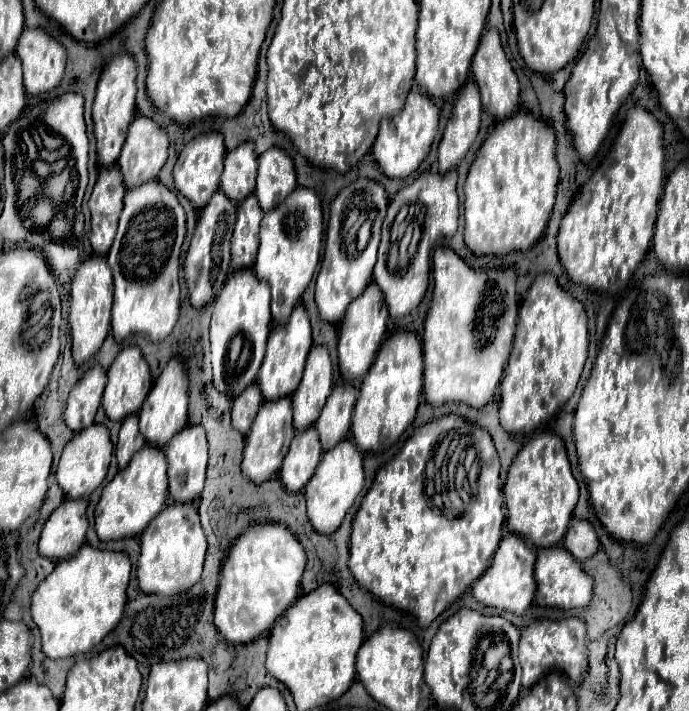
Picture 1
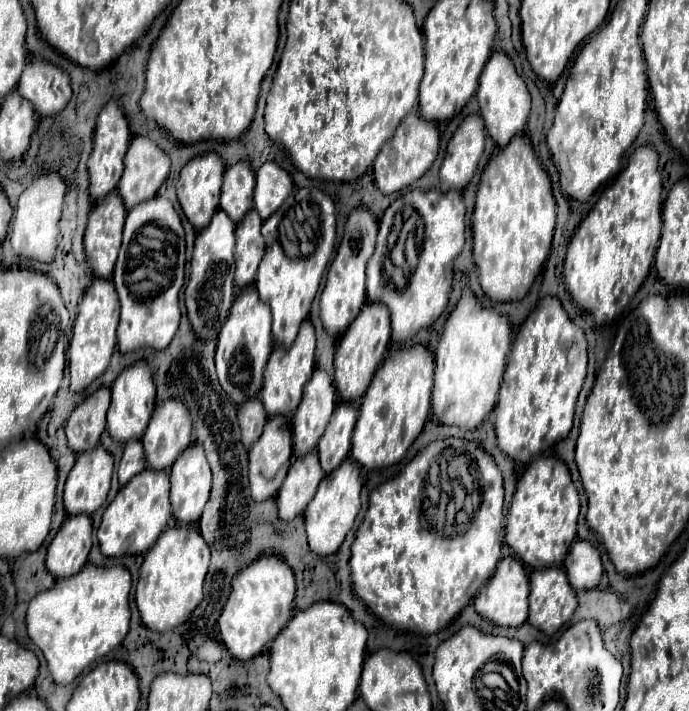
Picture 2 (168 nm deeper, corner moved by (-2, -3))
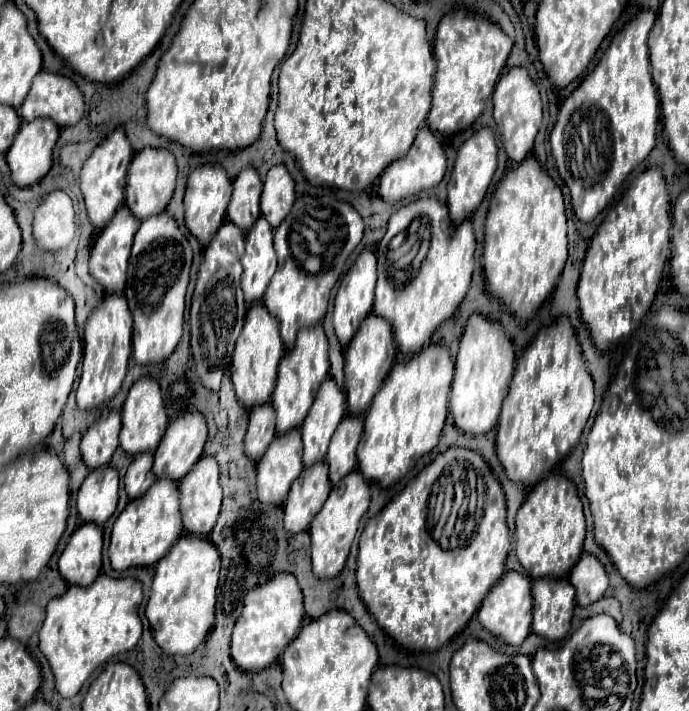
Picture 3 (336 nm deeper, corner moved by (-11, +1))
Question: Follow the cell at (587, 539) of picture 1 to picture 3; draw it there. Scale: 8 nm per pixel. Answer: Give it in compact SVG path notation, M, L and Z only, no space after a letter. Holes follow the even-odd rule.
M582 553L576 567L572 567L568 581L576 589L576 603L580 607L588 607L590 603L602 599L608 589L608 575L602 563L588 553Z

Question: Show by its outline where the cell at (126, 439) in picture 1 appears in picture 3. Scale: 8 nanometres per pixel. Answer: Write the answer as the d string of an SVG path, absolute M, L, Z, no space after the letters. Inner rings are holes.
M136 455L132 465L128 467L124 485L126 485L126 493L130 495L130 499L142 497L156 483L156 477L150 473L152 459L154 459L154 455Z

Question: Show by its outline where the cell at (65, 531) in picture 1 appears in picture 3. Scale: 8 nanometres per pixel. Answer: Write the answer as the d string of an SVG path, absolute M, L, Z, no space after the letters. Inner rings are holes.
M94 523L78 527L58 561L60 575L70 585L90 587L102 569L102 529Z

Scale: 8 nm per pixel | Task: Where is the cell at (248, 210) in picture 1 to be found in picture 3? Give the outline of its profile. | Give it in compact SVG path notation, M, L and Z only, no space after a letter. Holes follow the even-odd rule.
M262 217L246 235L246 253L242 257L242 291L248 305L260 303L276 271L276 251L272 247L272 227Z

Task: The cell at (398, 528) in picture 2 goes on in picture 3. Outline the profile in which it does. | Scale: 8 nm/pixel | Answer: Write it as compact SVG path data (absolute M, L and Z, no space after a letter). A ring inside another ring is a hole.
M452 447L452 449L448 449L446 453L438 455L428 467L424 467L424 469L416 475L416 479L412 479L412 481L406 485L406 489L404 489L398 497L394 497L394 501L390 501L376 517L372 517L372 519L366 523L364 533L362 533L362 537L360 537L360 545L358 545L358 569L356 569L356 581L358 581L360 597L362 597L362 601L366 603L370 615L374 617L374 621L394 639L397 646L403 649L410 649L410 651L438 651L446 641L450 641L458 631L462 631L462 629L466 627L466 623L468 623L468 621L472 619L472 615L478 611L482 599L490 593L490 589L500 581L500 577L502 577L504 571L506 571L506 555L508 555L508 551L510 551L510 529L508 529L508 525L506 525L506 497L504 497L502 487L500 487L500 483L498 483L498 479L496 479L496 475L494 475L492 471L490 471L490 497L488 497L488 501L484 503L484 515L482 515L482 519L480 519L480 523L478 523L478 529L476 529L474 537L466 543L466 547L458 547L458 549L452 549L452 551L444 551L444 549L430 537L430 533L428 533L428 529L426 529L428 499L430 499L432 487L434 487L434 483L444 475L444 471L446 471L454 461L460 461L460 459L464 457L464 453L470 453L470 451L464 451L464 449L460 449L460 447Z

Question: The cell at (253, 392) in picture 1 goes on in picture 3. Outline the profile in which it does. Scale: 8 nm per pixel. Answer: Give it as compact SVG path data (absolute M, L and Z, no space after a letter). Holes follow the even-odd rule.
M272 403L256 405L250 411L250 423L244 437L244 455L252 461L258 461L268 445L276 437L276 411Z

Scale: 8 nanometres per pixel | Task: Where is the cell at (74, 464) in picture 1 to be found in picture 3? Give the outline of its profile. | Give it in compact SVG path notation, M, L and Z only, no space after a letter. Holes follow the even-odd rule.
M114 467L92 471L78 491L78 513L84 523L104 525L118 507L118 473Z

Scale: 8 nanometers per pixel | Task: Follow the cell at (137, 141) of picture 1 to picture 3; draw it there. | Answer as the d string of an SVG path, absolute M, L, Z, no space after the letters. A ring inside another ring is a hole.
M150 147L136 153L128 167L128 173L126 173L124 205L140 221L148 219L152 215L164 213L164 209L174 193L174 187L176 187L176 175L178 175L178 167L176 167L176 159L172 157L172 153L168 153L164 149L150 149Z

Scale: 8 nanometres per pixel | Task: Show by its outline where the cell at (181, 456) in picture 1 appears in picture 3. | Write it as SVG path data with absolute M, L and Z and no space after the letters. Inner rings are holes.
M202 457L178 489L184 531L198 537L208 537L216 525L222 503L216 459Z

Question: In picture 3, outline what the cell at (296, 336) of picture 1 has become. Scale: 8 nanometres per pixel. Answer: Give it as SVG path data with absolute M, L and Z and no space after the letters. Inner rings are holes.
M318 323L316 327L308 327L308 329L300 331L300 343L296 343L296 351L286 353L280 361L278 383L272 393L272 405L276 407L276 415L278 415L276 427L278 427L280 435L302 425L302 421L306 419L306 415L314 403L316 391L318 391L320 383L328 379L328 373L330 373L328 341L326 341L322 325Z

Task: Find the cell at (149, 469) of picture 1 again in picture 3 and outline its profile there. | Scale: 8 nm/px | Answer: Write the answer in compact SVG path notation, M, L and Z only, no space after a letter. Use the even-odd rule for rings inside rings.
M164 479L156 481L156 487L144 495L144 499L134 499L126 505L126 509L118 515L112 539L110 539L110 561L114 571L126 571L130 567L148 567L158 563L172 545L182 535L182 519L178 509L178 485L176 483L164 483Z

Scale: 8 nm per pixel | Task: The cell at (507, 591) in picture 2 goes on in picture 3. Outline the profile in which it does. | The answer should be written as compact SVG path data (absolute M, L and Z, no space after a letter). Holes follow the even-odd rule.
M508 571L496 587L488 593L484 599L478 621L482 627L492 633L494 637L502 639L506 645L522 645L524 639L530 635L530 623L532 623L532 595L530 595L530 579L520 571Z

